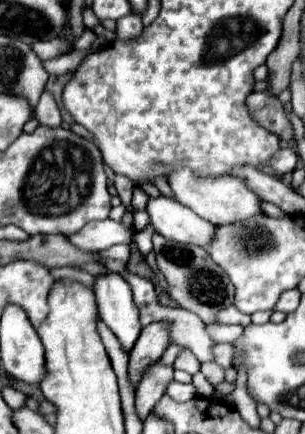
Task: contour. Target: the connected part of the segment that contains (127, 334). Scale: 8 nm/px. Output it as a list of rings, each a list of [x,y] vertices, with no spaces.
[[[116,272],[96,276],[94,294],[100,318],[118,336],[122,348],[130,352],[130,348],[140,336],[142,326],[138,320],[138,308],[132,300],[128,282]]]

